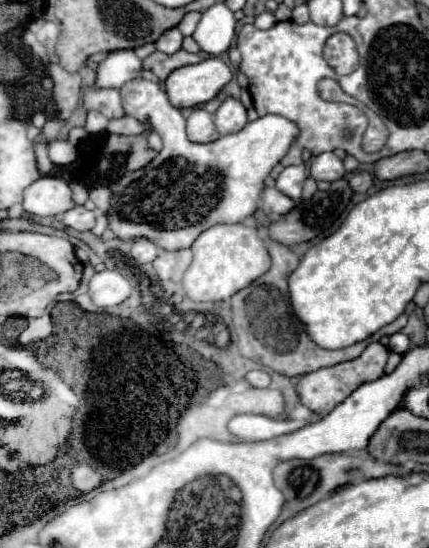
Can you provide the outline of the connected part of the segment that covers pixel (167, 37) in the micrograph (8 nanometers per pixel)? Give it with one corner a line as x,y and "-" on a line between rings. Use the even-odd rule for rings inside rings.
177,27
165,31
157,41
155,41
155,47
163,53
175,53
181,49
181,41
183,41
183,35
179,33

